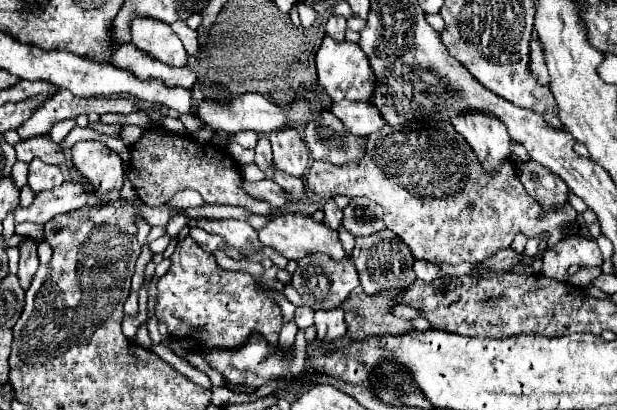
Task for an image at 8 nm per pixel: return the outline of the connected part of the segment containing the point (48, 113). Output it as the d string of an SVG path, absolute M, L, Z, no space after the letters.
M57 90L49 100L45 100L41 104L41 108L37 108L33 112L33 116L19 126L19 136L21 140L33 138L33 136L43 136L49 134L51 126L61 122L61 120L75 120L81 114L129 114L135 112L137 108L133 106L131 100L123 100L123 98L109 98L109 100L87 100L87 98L79 98L79 96L71 96L71 92L63 92Z

